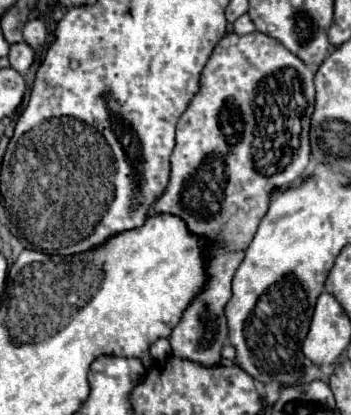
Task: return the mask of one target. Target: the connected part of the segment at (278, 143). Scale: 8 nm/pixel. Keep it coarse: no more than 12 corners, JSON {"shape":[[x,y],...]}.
{"shape":[[226,33],[154,211],[208,237],[172,353],[220,363],[230,281],[310,163],[312,75]]}

